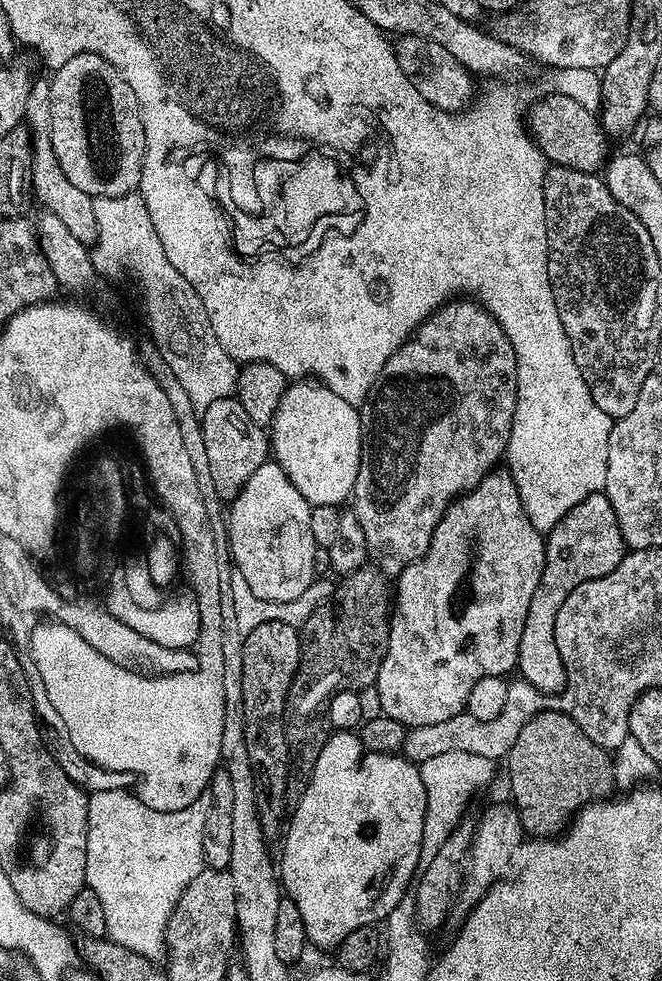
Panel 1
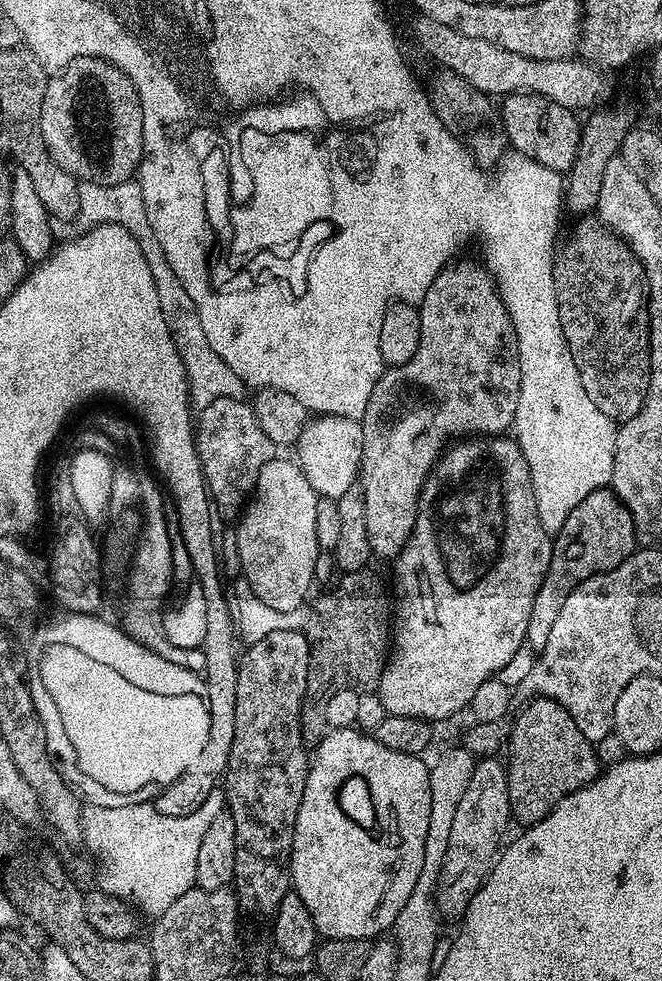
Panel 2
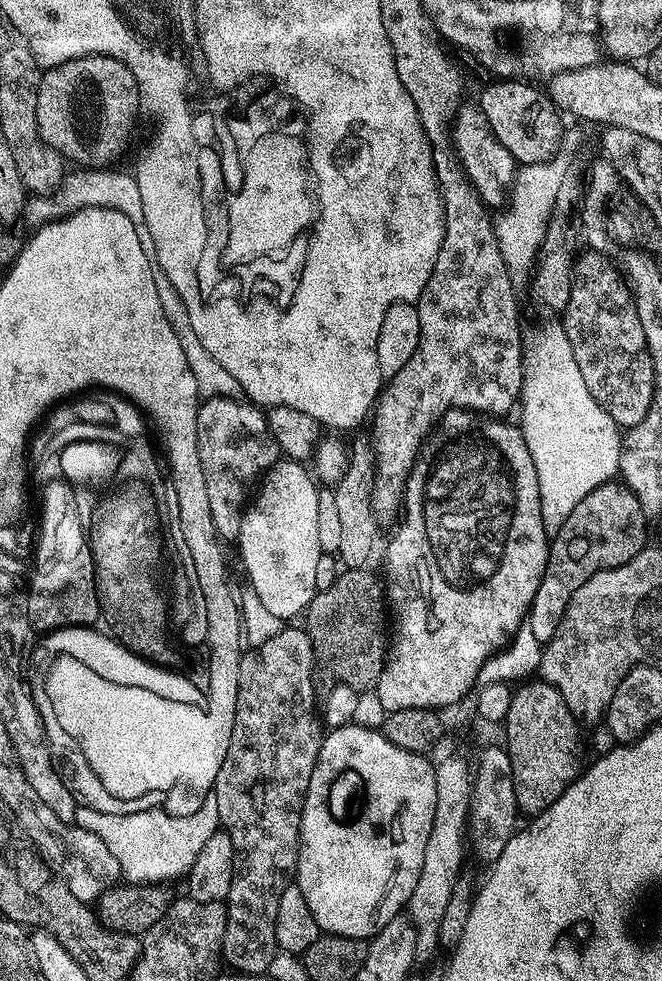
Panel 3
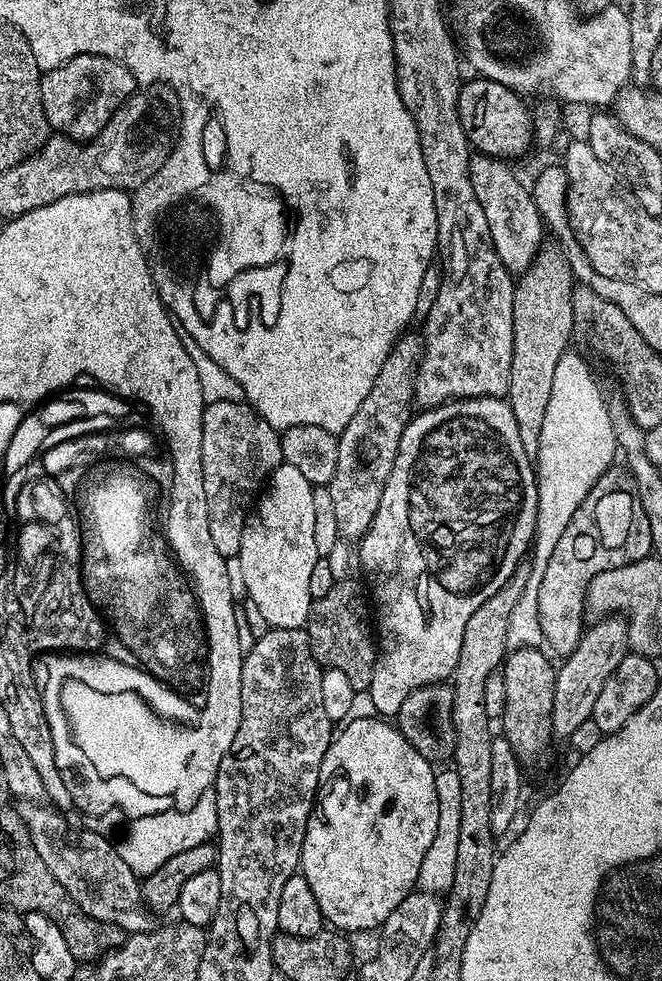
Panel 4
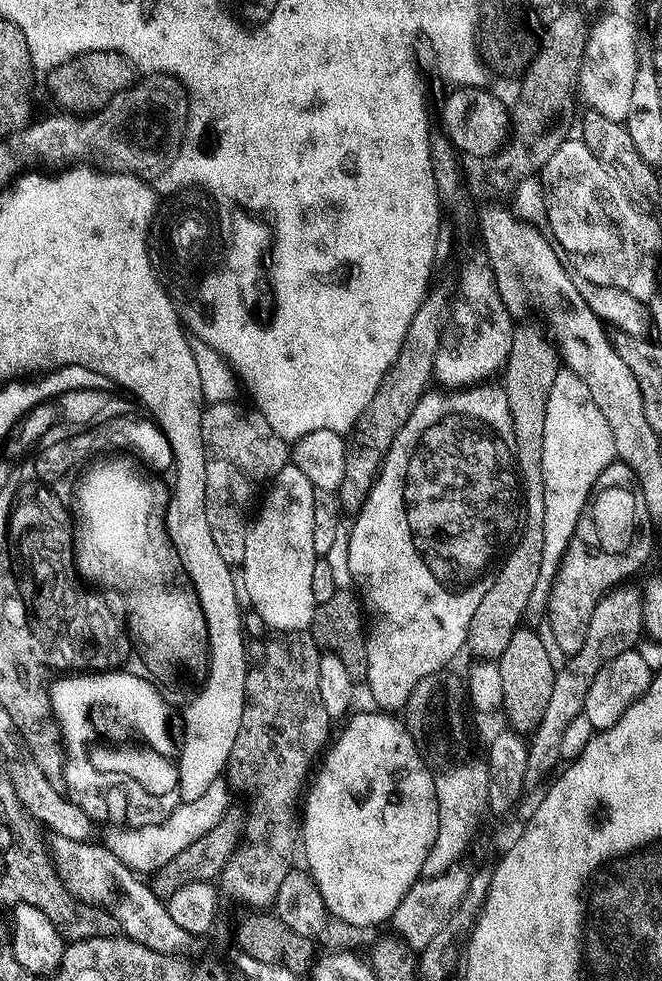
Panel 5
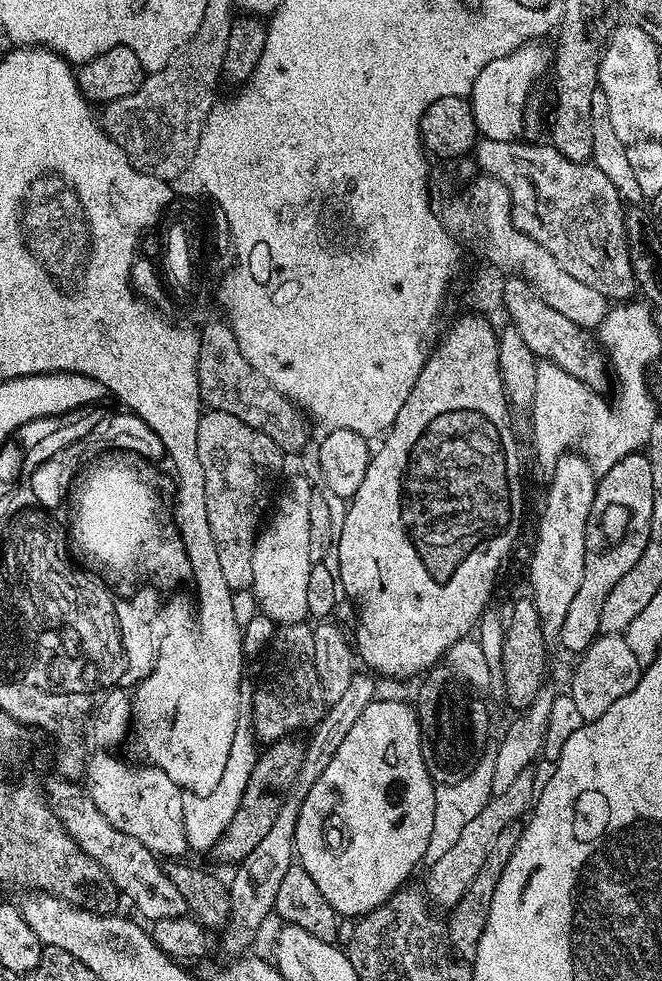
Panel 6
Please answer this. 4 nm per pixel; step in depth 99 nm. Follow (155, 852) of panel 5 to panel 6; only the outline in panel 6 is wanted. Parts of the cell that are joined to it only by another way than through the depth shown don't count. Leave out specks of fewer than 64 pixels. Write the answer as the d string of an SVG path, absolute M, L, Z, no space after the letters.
M241 714L238 718L234 730L234 742L230 742L226 770L222 770L222 779L218 781L218 786L214 786L214 790L210 790L210 794L205 796L188 794L183 797L185 800L180 804L180 816L184 819L182 821L184 837L188 839L189 849L193 853L195 851L207 853L212 849L218 838L222 838L222 834L230 826L230 818L234 818L234 814L240 808L246 782L250 782L250 774L254 770L258 755L256 740L252 737L251 719L253 720L253 717L248 714Z

